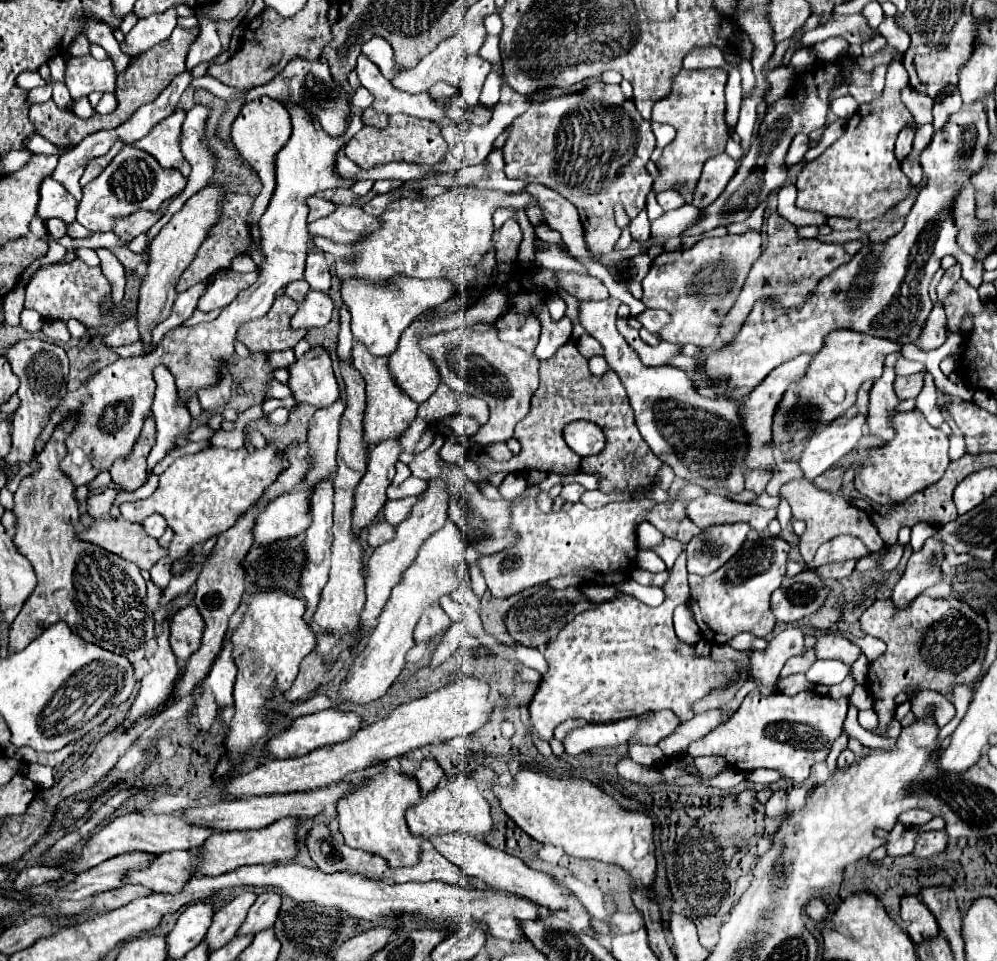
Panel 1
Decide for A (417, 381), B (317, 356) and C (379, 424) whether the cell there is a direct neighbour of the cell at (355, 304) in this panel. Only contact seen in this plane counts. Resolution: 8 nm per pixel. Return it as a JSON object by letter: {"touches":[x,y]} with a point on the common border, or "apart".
{"A":{"touches":[401,334]},"B":"apart","C":{"touches":[368,350]}}

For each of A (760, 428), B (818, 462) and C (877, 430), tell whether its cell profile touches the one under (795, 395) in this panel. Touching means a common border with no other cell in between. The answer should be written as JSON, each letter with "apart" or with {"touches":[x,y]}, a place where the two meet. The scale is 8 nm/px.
{"A":{"touches":[783,394]},"B":{"touches":[823,426]},"C":{"touches":[883,364]}}

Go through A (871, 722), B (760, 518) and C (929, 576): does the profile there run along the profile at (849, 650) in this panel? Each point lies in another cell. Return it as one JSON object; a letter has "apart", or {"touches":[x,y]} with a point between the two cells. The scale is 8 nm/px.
{"A":"apart","B":"apart","C":"apart"}

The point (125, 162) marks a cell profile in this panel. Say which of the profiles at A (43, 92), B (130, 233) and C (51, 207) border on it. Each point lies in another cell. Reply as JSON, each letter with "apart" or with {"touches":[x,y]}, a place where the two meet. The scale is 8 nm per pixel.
{"A":"apart","B":{"touches":[144,209]},"C":{"touches":[76,210]}}

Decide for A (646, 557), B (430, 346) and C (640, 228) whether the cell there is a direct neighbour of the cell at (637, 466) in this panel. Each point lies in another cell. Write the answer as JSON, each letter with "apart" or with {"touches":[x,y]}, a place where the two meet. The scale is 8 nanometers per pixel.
{"A":"apart","B":{"touches":[531,399]},"C":"apart"}

